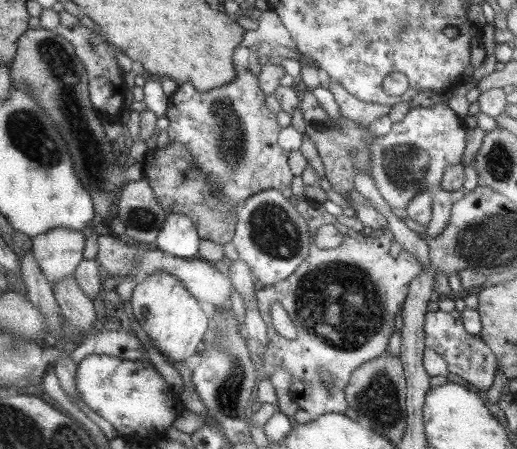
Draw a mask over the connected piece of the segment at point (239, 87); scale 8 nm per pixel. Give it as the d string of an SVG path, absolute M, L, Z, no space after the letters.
M242 67L237 68L238 76L225 87L199 93L190 83L179 85L169 97L170 106L166 117L169 119L167 132L171 142L181 142L189 148L196 160L197 168L209 182L210 188L220 195L231 209L237 210L245 200L262 191L277 190L285 199L293 200L291 168L287 164L287 150L281 146L279 137L283 128L278 124L276 114L266 107L266 95L261 91L258 78Z

